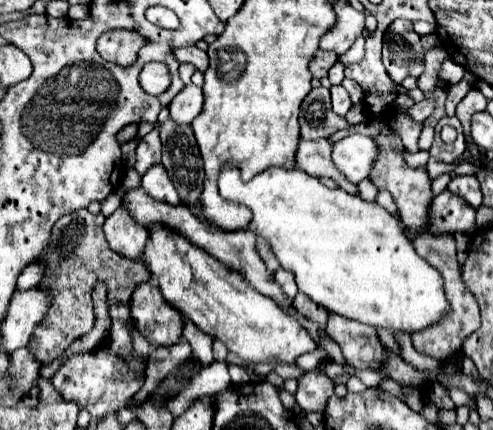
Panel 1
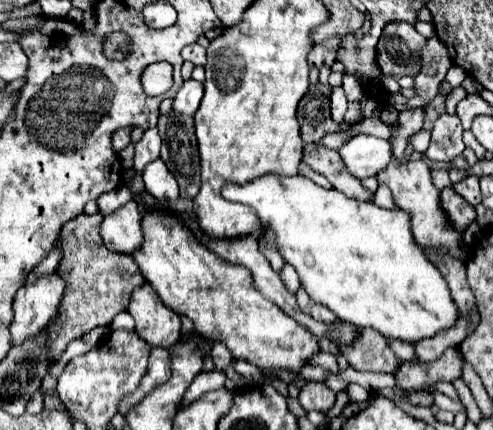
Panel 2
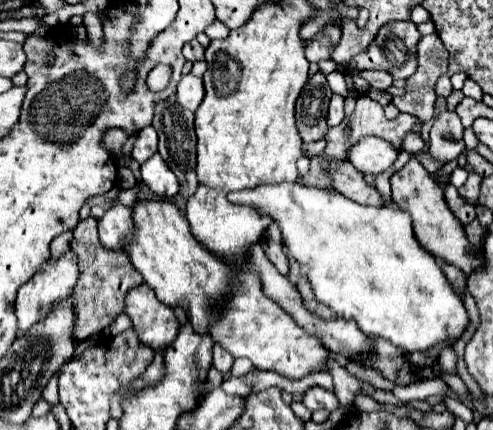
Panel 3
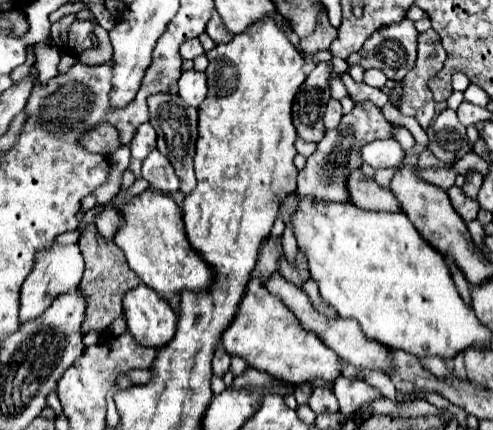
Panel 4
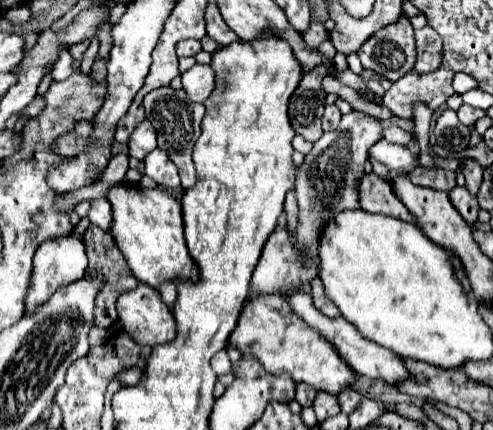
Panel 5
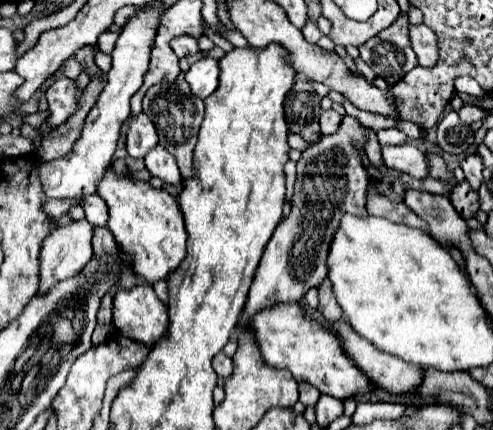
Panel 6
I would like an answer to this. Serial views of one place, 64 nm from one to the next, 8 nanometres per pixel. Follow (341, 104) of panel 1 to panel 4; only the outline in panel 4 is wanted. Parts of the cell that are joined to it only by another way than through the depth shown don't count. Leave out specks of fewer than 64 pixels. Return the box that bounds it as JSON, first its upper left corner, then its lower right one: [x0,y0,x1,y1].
[324,100,342,130]

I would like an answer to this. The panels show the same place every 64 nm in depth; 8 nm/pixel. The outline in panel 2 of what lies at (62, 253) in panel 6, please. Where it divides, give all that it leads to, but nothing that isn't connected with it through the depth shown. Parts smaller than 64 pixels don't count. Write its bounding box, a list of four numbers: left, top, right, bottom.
[10,272,66,344]

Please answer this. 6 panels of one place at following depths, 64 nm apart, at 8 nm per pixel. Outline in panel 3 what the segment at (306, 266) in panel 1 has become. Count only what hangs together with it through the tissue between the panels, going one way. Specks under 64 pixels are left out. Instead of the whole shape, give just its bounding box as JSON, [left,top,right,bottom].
[228,182,470,354]

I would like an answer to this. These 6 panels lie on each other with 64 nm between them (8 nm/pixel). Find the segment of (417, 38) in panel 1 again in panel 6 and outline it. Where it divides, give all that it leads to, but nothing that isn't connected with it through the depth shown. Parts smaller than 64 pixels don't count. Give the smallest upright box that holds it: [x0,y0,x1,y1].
[358,12,418,86]

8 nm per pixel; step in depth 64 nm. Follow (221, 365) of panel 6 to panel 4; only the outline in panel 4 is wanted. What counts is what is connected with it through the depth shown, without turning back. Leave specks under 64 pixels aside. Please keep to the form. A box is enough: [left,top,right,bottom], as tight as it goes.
[212,348,230,376]

